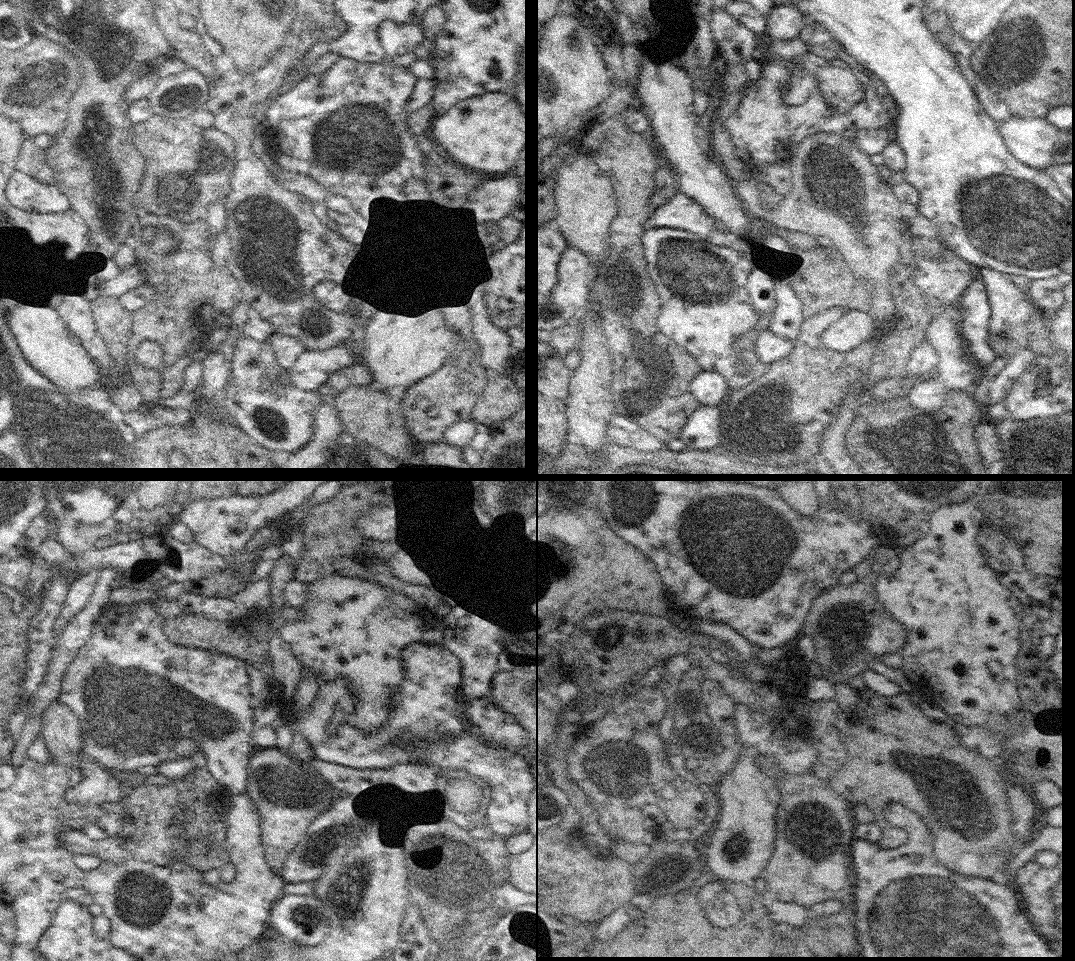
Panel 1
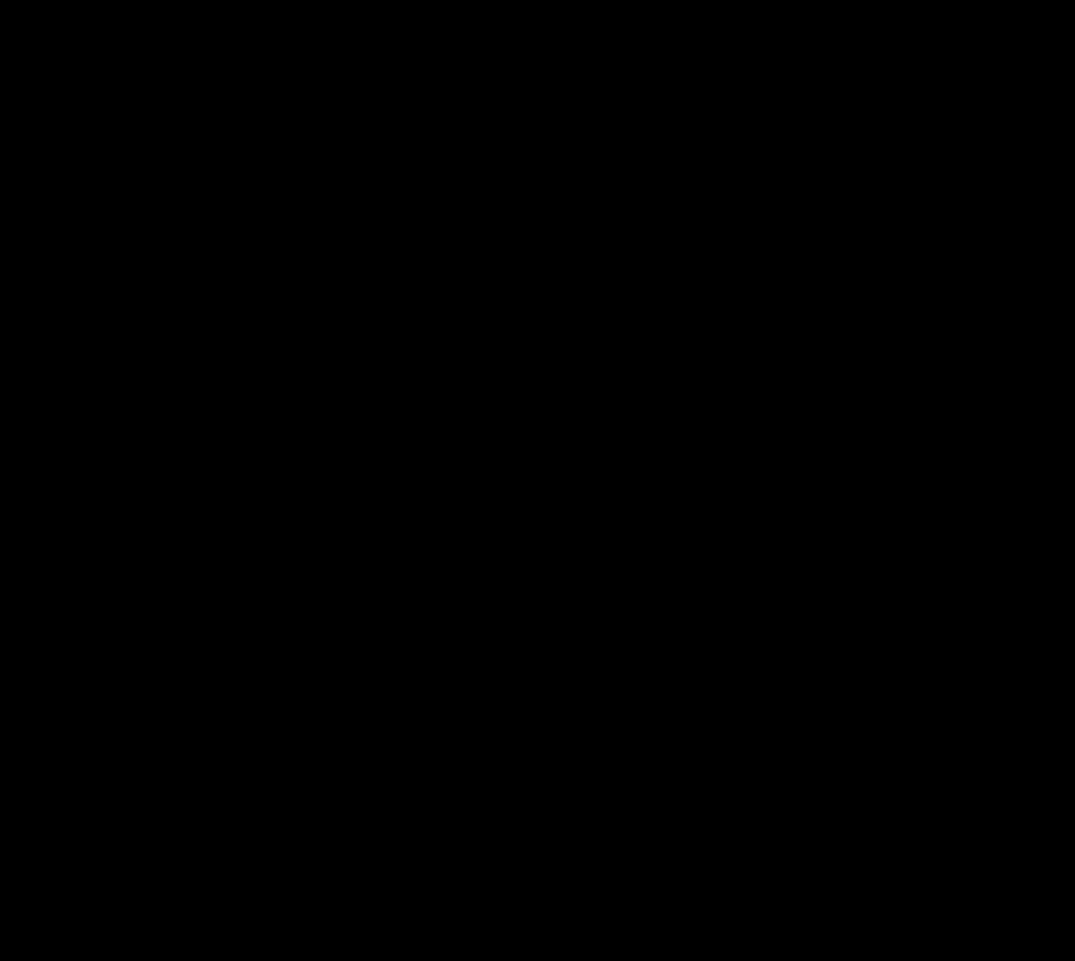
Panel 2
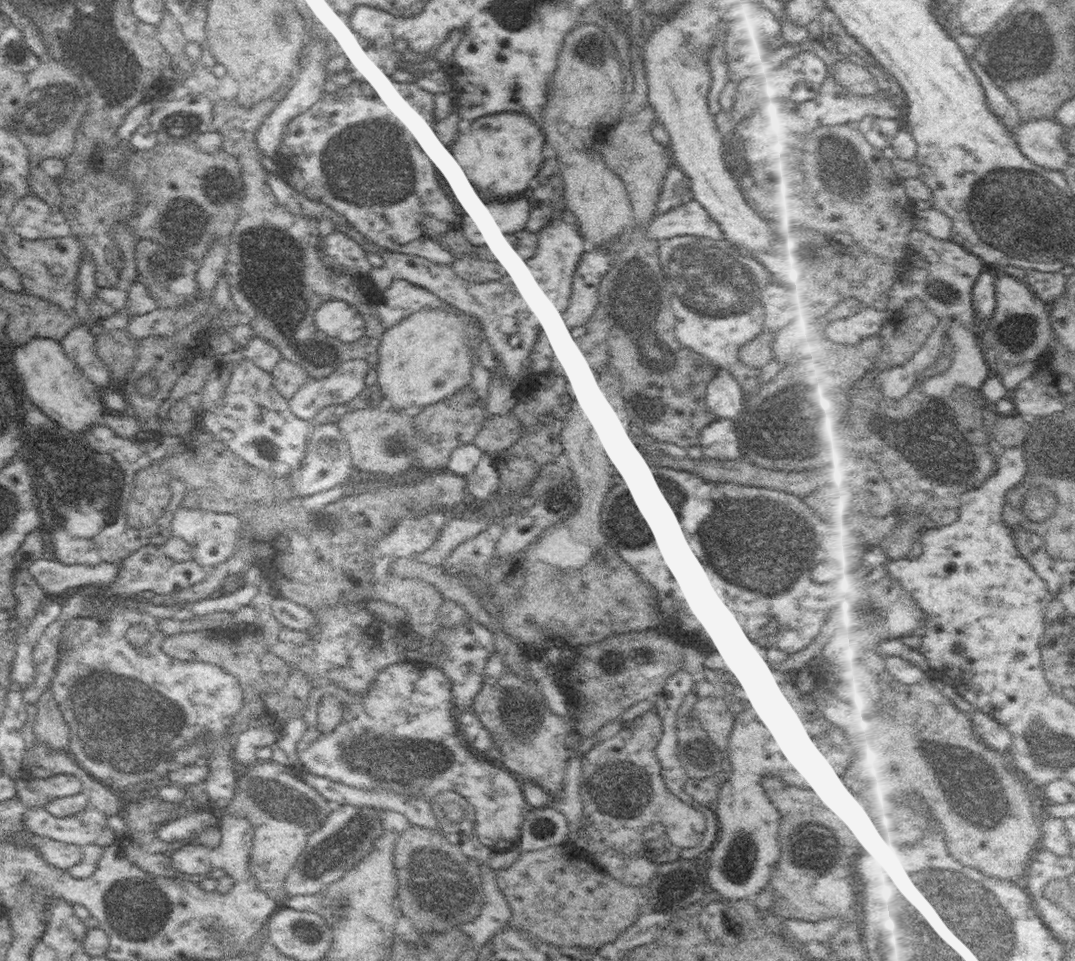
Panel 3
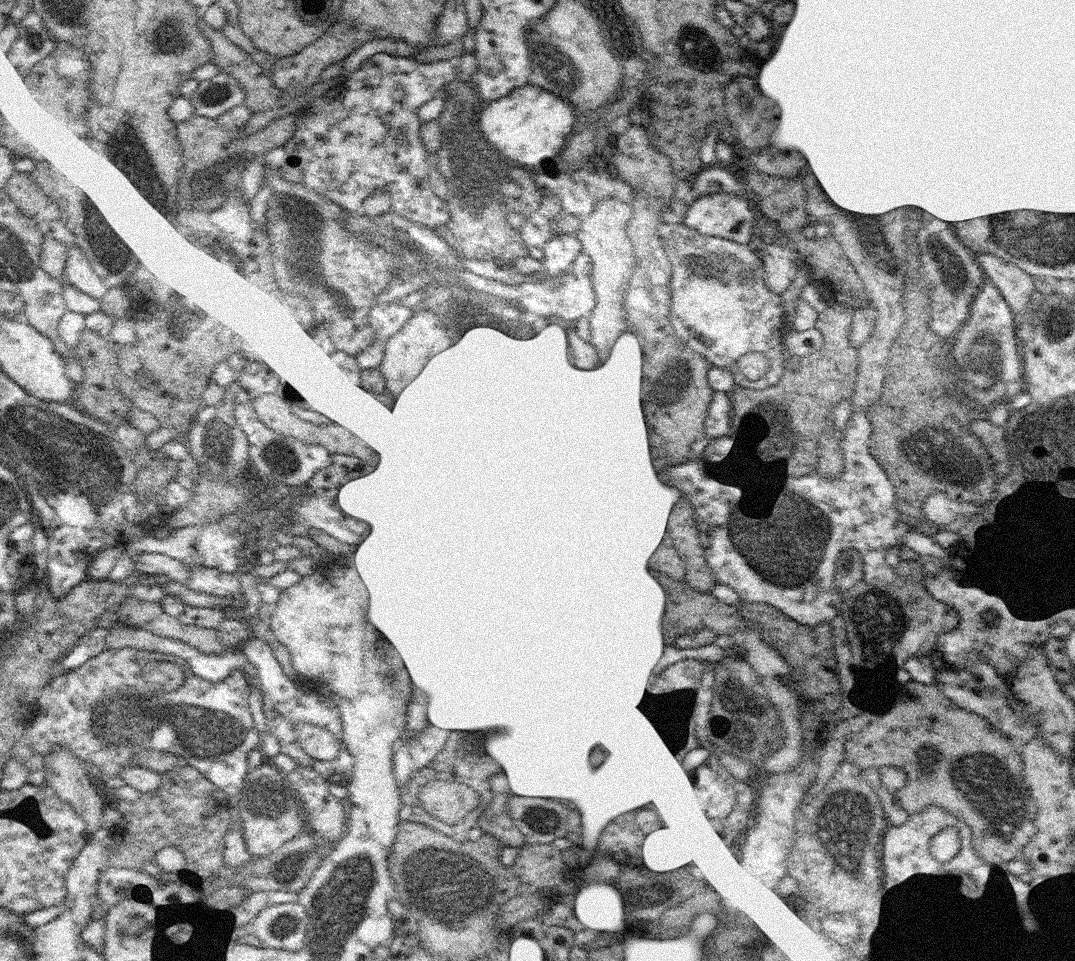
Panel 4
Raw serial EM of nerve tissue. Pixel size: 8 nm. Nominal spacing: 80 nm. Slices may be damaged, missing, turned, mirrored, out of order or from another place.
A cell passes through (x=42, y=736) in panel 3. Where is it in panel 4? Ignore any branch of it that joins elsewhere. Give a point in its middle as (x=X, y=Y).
(x=65, y=773)

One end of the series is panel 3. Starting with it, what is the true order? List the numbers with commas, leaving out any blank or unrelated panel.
3, 1, 4

